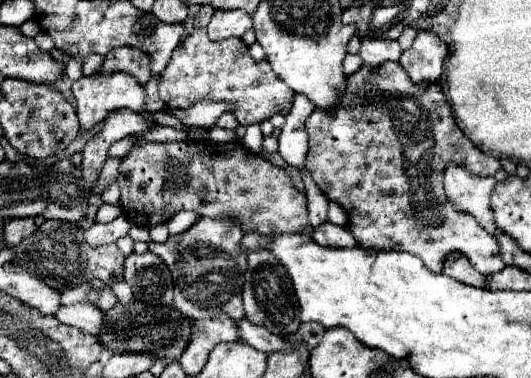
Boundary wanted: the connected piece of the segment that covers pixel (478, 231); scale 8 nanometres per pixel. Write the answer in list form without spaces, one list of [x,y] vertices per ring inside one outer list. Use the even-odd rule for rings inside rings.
[[[387,62],[383,68],[363,66],[349,78],[337,110],[315,110],[307,118],[305,128],[309,134],[309,152],[305,156],[305,166],[327,200],[337,202],[347,212],[347,228],[353,232],[357,244],[361,248],[375,248],[377,252],[399,250],[415,254],[431,272],[441,272],[443,260],[449,252],[465,254],[481,274],[501,272],[505,264],[499,252],[497,234],[489,234],[473,216],[457,212],[443,192],[445,164],[451,162],[463,166],[475,176],[495,176],[495,172],[503,168],[501,160],[483,154],[463,136],[439,84],[413,84],[397,62]]]

